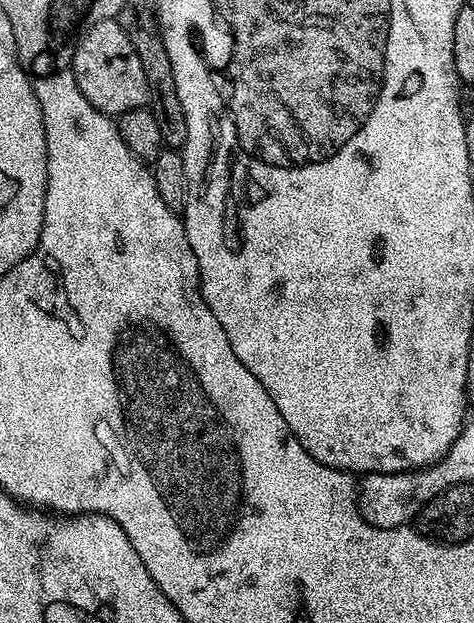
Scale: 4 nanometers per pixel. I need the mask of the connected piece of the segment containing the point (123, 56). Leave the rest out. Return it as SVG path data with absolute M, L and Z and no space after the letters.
M118 20L94 25L79 41L69 68L77 79L77 87L81 87L81 95L85 95L85 99L89 99L97 111L118 115L148 104L145 67L141 67L141 59L137 59L137 51L133 51L133 43L129 43L129 35L125 35Z

